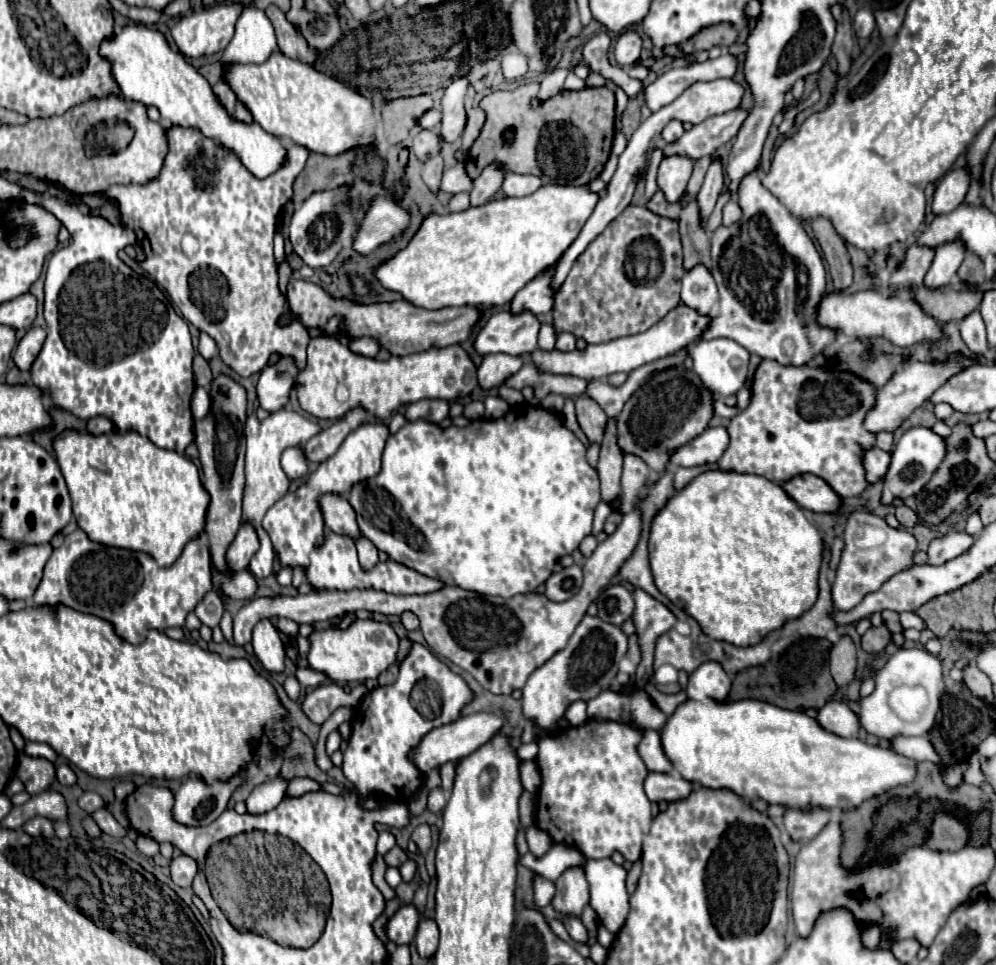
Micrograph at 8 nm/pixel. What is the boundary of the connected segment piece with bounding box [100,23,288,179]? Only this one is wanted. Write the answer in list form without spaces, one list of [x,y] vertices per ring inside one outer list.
[[[128,23],[120,29],[120,33],[114,33],[112,37],[106,37],[100,43],[100,57],[106,59],[112,67],[112,77],[120,87],[120,97],[126,101],[140,101],[146,107],[154,105],[160,111],[160,117],[170,121],[176,127],[188,127],[188,129],[196,129],[200,131],[204,137],[214,139],[216,143],[220,143],[224,149],[228,149],[230,153],[234,153],[240,163],[258,179],[264,179],[268,175],[272,175],[274,171],[278,171],[284,163],[286,163],[286,145],[280,141],[280,137],[266,133],[256,121],[252,123],[242,123],[230,117],[230,113],[222,107],[222,103],[218,101],[218,97],[214,95],[210,83],[198,73],[196,67],[192,67],[178,51],[174,51],[166,37],[156,31],[150,29],[142,23]]]

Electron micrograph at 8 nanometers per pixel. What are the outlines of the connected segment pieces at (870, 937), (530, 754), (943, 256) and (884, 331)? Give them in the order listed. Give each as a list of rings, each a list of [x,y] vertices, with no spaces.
[[[866,927],[862,931],[862,943],[868,947],[868,949],[878,949],[878,941],[880,941],[880,931],[878,927]]]
[[[532,741],[532,743],[522,743],[522,745],[518,745],[518,749],[516,749],[518,757],[520,757],[520,759],[528,759],[528,761],[536,759],[536,751],[538,751],[536,741]]]
[[[948,243],[948,247],[940,247],[940,251],[936,251],[934,261],[924,277],[924,285],[928,289],[938,289],[938,287],[950,285],[956,277],[956,271],[958,271],[962,259],[964,259],[964,251],[960,251],[960,247],[956,247],[956,243]]]
[[[860,291],[856,295],[826,295],[824,303],[820,303],[820,323],[824,323],[824,327],[836,327],[838,333],[848,335],[852,339],[876,335],[888,339],[898,347],[912,347],[916,343],[926,341],[936,343],[944,337],[942,325],[932,315],[928,315],[916,299],[912,299],[910,295],[890,297],[878,291]]]

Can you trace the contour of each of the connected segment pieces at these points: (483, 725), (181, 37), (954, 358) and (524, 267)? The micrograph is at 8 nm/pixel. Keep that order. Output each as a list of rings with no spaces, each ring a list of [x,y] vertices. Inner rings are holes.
[[[486,711],[460,717],[454,723],[448,723],[448,725],[442,725],[438,729],[432,729],[422,739],[422,743],[412,751],[412,759],[420,767],[422,773],[428,773],[436,765],[444,765],[448,761],[460,761],[460,759],[468,757],[470,753],[474,753],[476,749],[480,749],[484,743],[488,743],[506,723],[508,721],[502,715],[498,715],[498,713],[486,713]]]
[[[222,3],[192,13],[172,27],[172,39],[180,53],[190,59],[224,51],[232,39],[236,15],[240,15],[240,11],[240,3]]]
[[[950,355],[946,357],[944,363],[918,363],[918,361],[906,361],[892,377],[890,381],[878,389],[876,393],[876,401],[872,405],[872,409],[866,413],[864,417],[864,427],[870,433],[880,433],[880,431],[896,431],[896,427],[910,417],[910,413],[920,407],[926,399],[930,399],[930,395],[942,387],[956,371],[962,371],[964,367],[974,365],[974,361],[970,361],[968,357],[962,355]]]
[[[542,185],[522,199],[506,197],[450,215],[432,213],[408,247],[376,269],[376,281],[424,309],[508,305],[526,283],[558,263],[598,199],[588,185]]]

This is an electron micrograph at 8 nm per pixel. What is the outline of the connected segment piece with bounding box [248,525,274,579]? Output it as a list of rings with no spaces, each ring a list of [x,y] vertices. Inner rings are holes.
[[[260,525],[256,527],[256,535],[258,535],[258,541],[260,541],[260,549],[250,559],[248,569],[252,571],[254,577],[264,579],[264,577],[274,573],[274,551],[272,551],[272,543],[270,543],[266,531]]]

